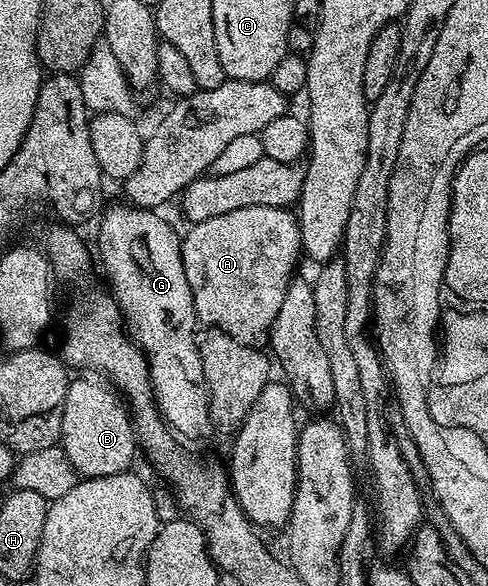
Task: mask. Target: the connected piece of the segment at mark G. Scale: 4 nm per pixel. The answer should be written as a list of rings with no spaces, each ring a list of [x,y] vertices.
[[[122,203],[123,205],[115,205],[112,209],[104,208],[102,210],[103,218],[99,221],[99,257],[103,260],[103,269],[107,272],[107,277],[111,280],[109,292],[115,299],[116,305],[119,306],[120,313],[123,314],[127,336],[131,338],[139,347],[140,353],[143,354],[149,367],[149,375],[151,376],[151,390],[155,396],[155,406],[159,409],[159,416],[167,422],[168,426],[180,438],[188,437],[191,441],[199,441],[202,437],[207,437],[213,433],[213,428],[210,421],[210,403],[207,395],[207,387],[205,381],[205,371],[202,370],[202,355],[200,353],[200,342],[195,339],[194,325],[197,325],[195,315],[195,304],[193,303],[193,295],[189,287],[189,279],[185,279],[185,267],[183,266],[183,251],[181,248],[181,237],[175,229],[163,217],[158,217],[158,212],[150,209],[136,209],[130,203]]]

